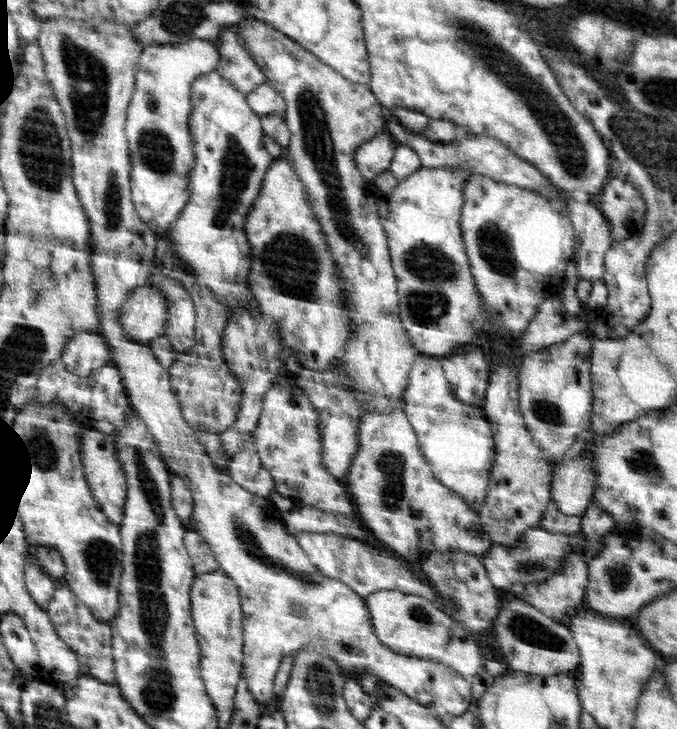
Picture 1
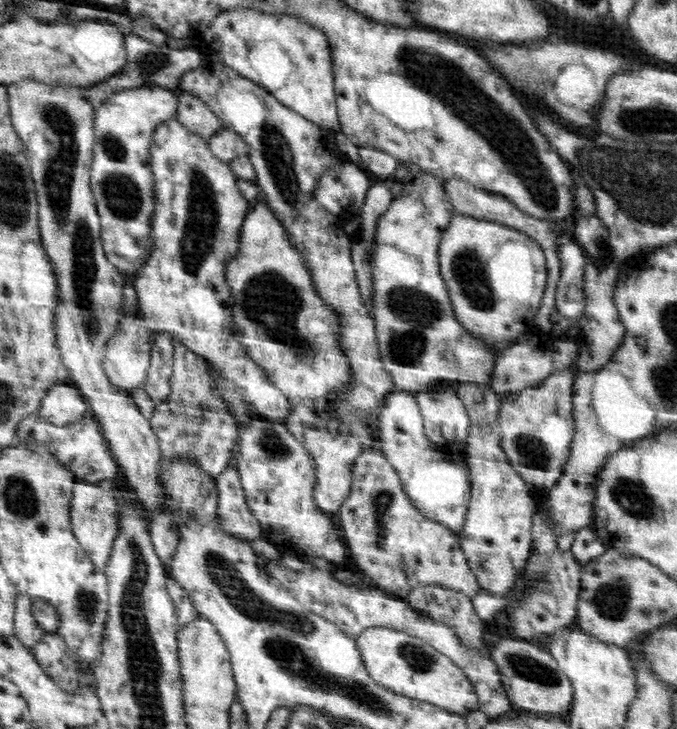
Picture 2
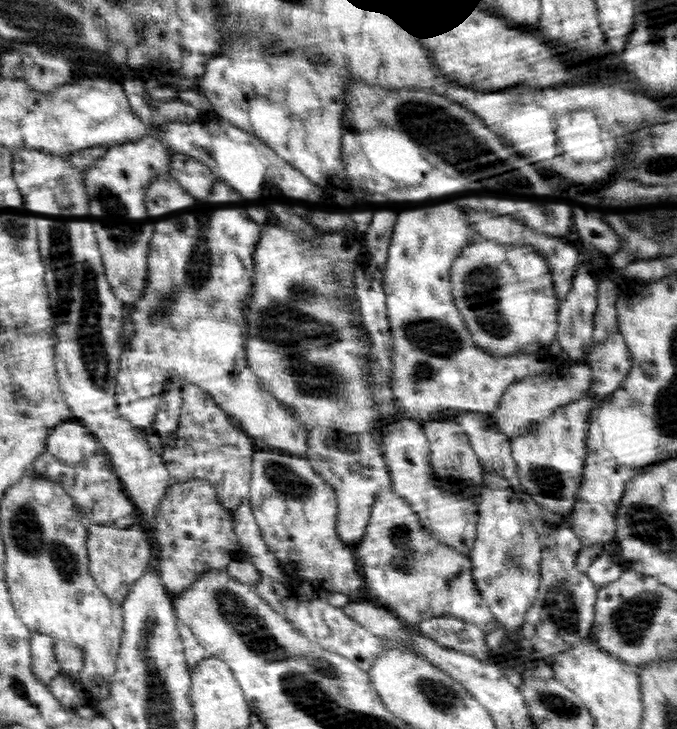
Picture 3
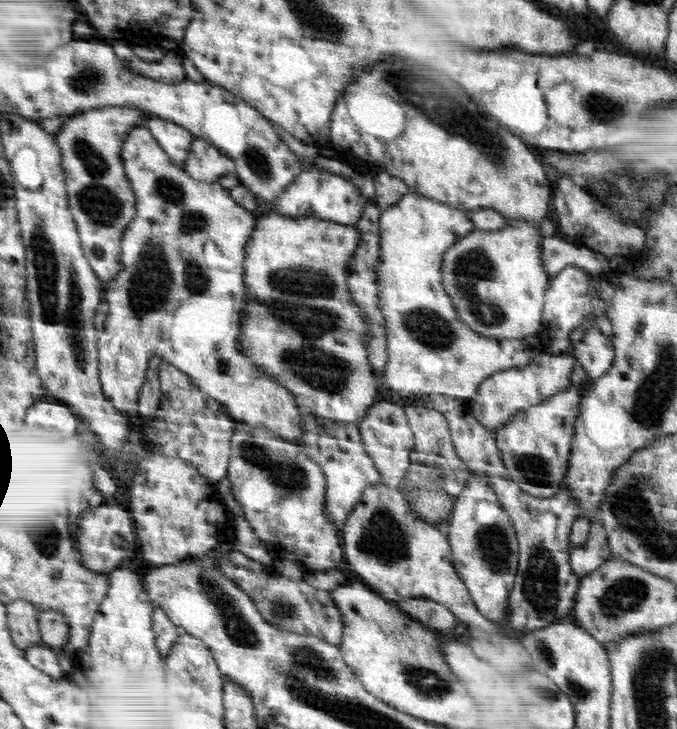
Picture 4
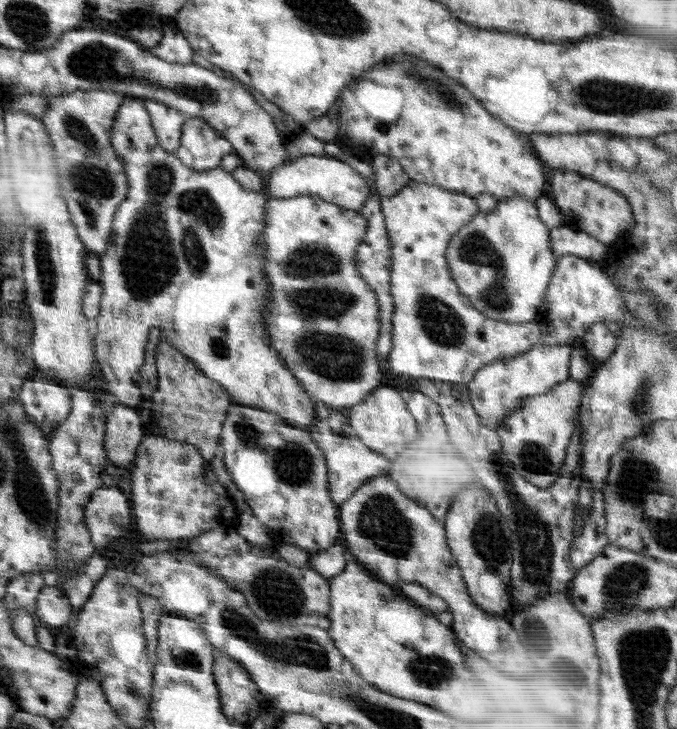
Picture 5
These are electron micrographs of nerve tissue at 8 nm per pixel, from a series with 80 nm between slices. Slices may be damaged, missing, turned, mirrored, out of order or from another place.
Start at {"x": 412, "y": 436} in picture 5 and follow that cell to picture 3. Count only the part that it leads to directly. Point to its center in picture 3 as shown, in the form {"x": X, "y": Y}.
{"x": 450, "y": 520}

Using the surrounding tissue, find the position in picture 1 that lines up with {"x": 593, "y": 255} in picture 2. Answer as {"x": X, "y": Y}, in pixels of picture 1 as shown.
{"x": 622, "y": 226}

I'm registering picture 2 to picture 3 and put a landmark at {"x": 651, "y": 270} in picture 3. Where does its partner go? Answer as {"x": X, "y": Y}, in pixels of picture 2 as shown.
{"x": 647, "y": 250}

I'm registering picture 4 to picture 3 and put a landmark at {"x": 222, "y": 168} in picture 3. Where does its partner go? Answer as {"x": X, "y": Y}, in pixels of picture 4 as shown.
{"x": 206, "y": 128}

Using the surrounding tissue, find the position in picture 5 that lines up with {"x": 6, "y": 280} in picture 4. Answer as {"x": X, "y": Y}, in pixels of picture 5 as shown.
{"x": 3, "y": 259}

